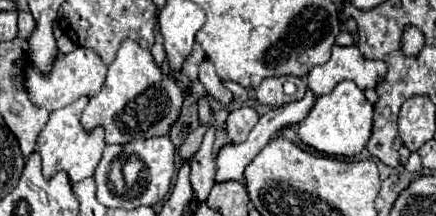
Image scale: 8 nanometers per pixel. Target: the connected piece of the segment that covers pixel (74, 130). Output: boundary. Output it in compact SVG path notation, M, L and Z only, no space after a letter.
M81 96L73 104L53 110L47 126L41 130L41 134L37 138L37 148L41 154L45 178L51 178L59 170L65 170L69 174L71 182L81 182L81 180L93 176L93 172L101 160L103 148L105 148L105 130L101 126L97 126L91 132L85 132L85 128L81 126L79 118L81 118L81 112L87 106L87 102L89 102L89 98Z

